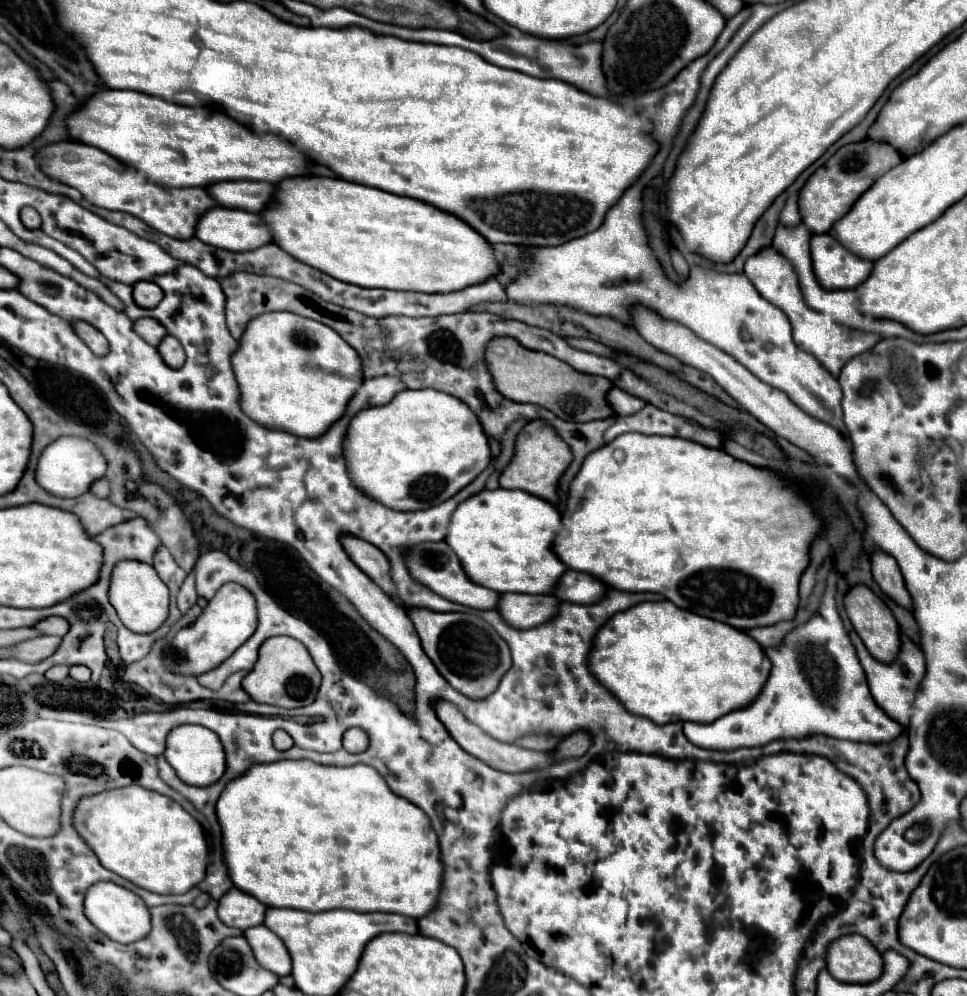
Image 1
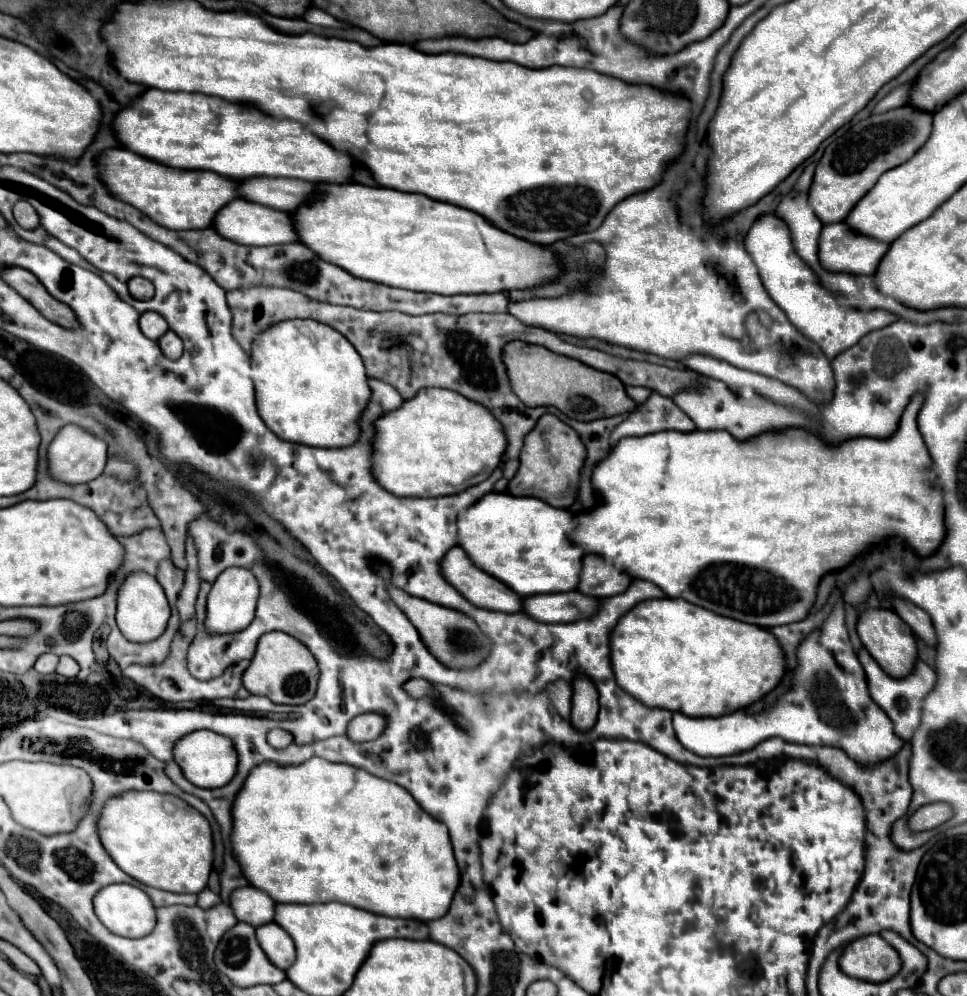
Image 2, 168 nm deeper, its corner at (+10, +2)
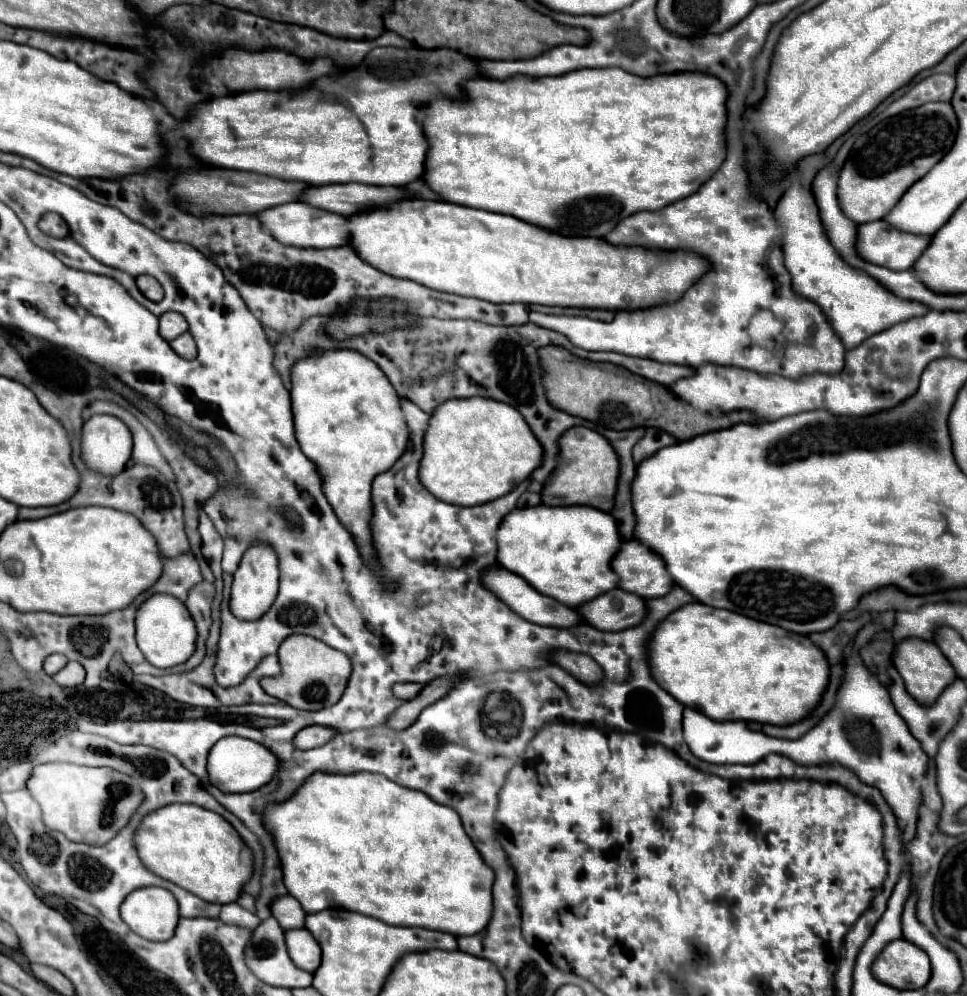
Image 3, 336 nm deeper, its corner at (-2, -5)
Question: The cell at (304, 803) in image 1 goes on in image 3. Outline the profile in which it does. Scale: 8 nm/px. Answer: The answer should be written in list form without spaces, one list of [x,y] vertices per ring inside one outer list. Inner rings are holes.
[[[316,773],[310,779],[306,779],[292,799],[284,801],[284,805],[270,807],[264,815],[266,827],[272,829],[276,835],[276,845],[280,849],[280,861],[284,867],[284,883],[288,887],[288,893],[300,901],[306,913],[316,913],[331,907],[344,907],[349,911],[360,911],[368,917],[376,917],[388,925],[404,925],[404,927],[428,927],[434,931],[444,931],[450,935],[476,935],[486,927],[486,923],[492,917],[492,885],[494,885],[494,871],[482,861],[482,855],[476,851],[472,839],[466,835],[462,821],[454,809],[448,809],[446,805],[440,805],[432,801],[426,793],[406,789],[398,783],[392,783],[384,775],[376,773],[352,773],[352,775],[330,775],[330,773]]]

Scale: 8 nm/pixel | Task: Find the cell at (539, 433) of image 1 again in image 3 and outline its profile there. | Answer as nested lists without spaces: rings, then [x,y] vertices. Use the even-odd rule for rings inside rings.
[[[572,427],[560,439],[562,463],[550,475],[542,491],[544,505],[590,505],[600,511],[612,511],[620,475],[620,459],[610,441],[588,427]],[[566,493],[566,501],[564,501]]]

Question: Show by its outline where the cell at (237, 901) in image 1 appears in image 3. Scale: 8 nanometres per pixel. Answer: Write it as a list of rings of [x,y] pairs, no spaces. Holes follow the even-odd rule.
[[[286,895],[276,899],[276,903],[272,903],[272,913],[274,917],[280,921],[280,925],[288,931],[288,929],[302,929],[304,927],[304,919],[306,919],[306,911],[302,909],[302,905]]]

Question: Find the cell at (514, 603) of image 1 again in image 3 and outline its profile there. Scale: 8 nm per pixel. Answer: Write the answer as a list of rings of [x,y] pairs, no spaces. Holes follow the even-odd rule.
[[[612,589],[584,603],[578,611],[586,623],[600,631],[622,631],[644,621],[648,607],[646,601],[640,599],[638,595]]]

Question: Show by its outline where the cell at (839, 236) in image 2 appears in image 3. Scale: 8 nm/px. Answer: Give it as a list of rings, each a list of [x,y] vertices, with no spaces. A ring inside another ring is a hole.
[[[886,221],[864,223],[860,225],[858,233],[858,253],[866,261],[892,267],[894,271],[912,269],[932,239],[930,235],[898,231]]]

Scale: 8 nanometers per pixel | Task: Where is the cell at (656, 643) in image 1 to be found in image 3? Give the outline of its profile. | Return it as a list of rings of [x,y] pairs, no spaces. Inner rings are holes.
[[[688,603],[658,625],[648,641],[648,663],[662,689],[682,705],[694,707],[714,721],[726,721],[732,717],[776,725],[798,723],[818,707],[830,683],[828,657],[824,657],[824,651],[820,651],[820,647],[816,647],[806,635],[792,635],[782,627],[772,627],[770,623],[760,623],[704,603]]]

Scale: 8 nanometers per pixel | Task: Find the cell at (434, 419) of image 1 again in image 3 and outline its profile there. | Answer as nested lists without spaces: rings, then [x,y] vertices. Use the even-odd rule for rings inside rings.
[[[486,397],[450,399],[436,407],[426,429],[424,457],[420,461],[420,481],[432,495],[442,501],[454,505],[480,505],[510,493],[524,479],[528,479],[532,471],[542,465],[542,461],[544,447],[532,433],[530,425],[524,421],[522,413],[516,411],[516,407]]]

